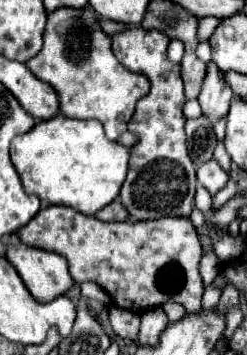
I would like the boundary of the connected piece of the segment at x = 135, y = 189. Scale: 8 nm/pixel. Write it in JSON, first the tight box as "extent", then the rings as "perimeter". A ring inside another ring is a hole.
{"extent":[113,26,195,220],"perimeter":[[[131,26],[123,34],[113,36],[113,52],[117,60],[133,70],[133,72],[143,72],[151,80],[151,92],[137,102],[137,110],[129,122],[129,132],[135,132],[139,136],[139,142],[131,150],[131,160],[129,160],[129,172],[127,180],[119,192],[121,204],[129,210],[133,220],[153,220],[153,218],[163,218],[163,216],[183,216],[189,218],[191,208],[193,208],[193,196],[195,196],[195,166],[189,158],[187,144],[185,144],[185,116],[183,116],[183,80],[181,80],[181,64],[175,64],[167,58],[167,46],[169,38],[159,32],[159,30],[143,30],[141,26]]]}

